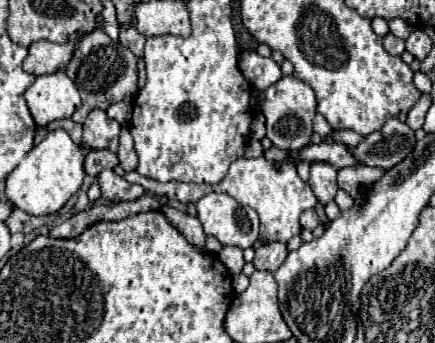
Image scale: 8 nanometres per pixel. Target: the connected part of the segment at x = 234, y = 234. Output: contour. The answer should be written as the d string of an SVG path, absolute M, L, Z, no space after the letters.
M209 193L201 197L195 207L205 233L219 239L221 245L247 249L257 241L257 213L251 207L241 207L227 193Z

